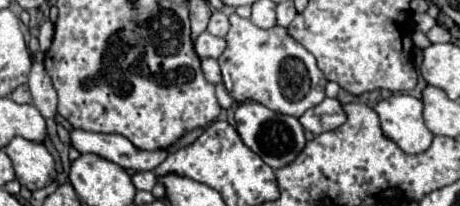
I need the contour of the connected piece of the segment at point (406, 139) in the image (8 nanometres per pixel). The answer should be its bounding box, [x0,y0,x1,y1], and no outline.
[375,94,433,154]

